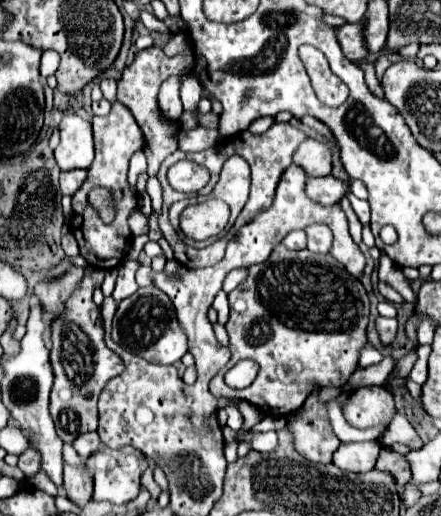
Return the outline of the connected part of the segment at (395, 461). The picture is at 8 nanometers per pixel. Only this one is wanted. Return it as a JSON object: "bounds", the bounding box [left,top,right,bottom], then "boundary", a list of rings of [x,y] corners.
{"bounds":[376,445,410,487],"boundary":[[[382,445],[382,449],[380,449],[376,469],[384,469],[384,471],[392,473],[392,477],[396,477],[396,483],[400,487],[404,487],[410,481],[410,463],[408,463],[406,455],[396,453],[386,445]]]}

